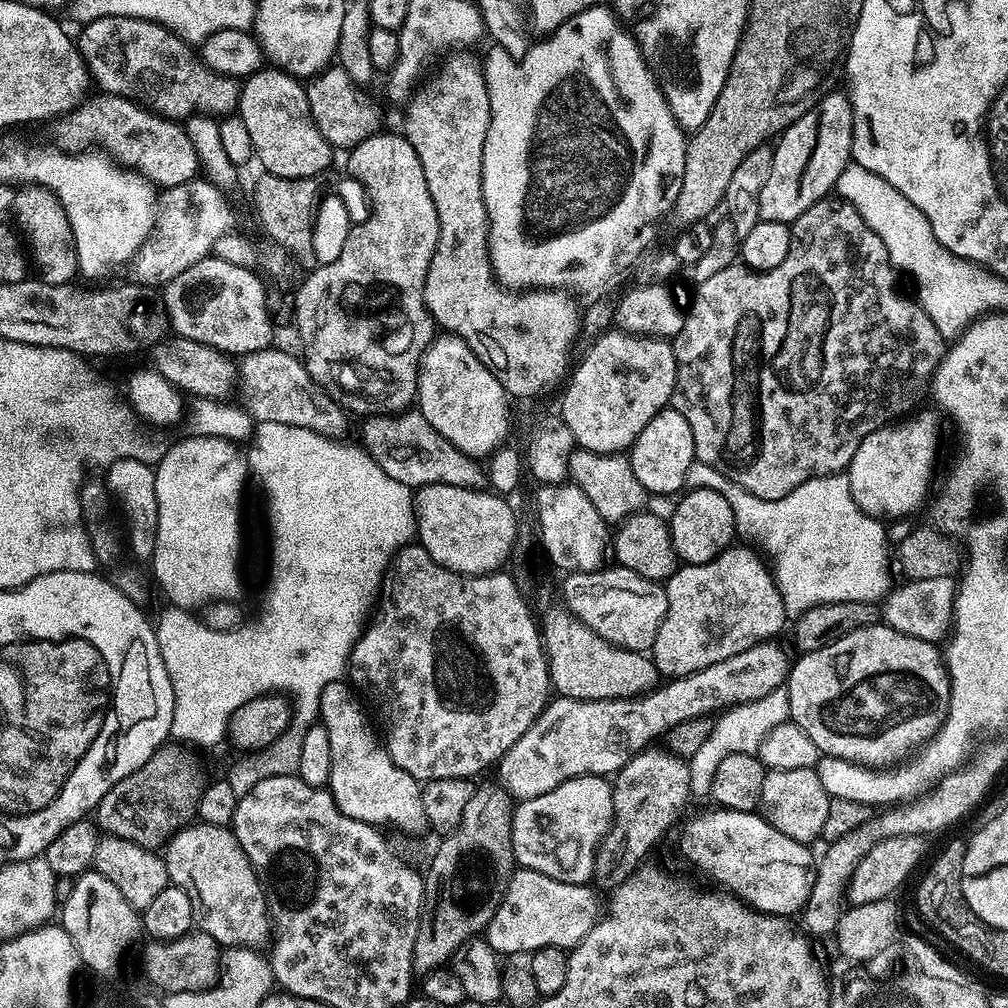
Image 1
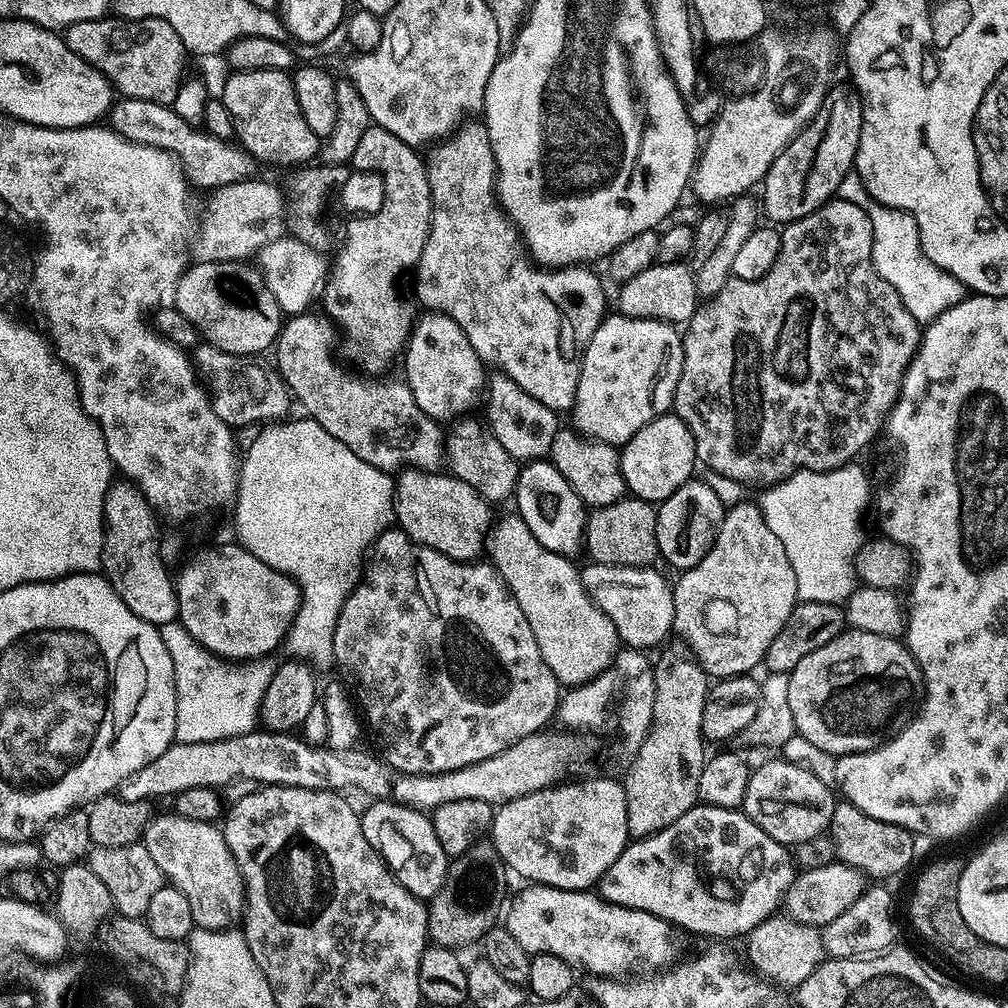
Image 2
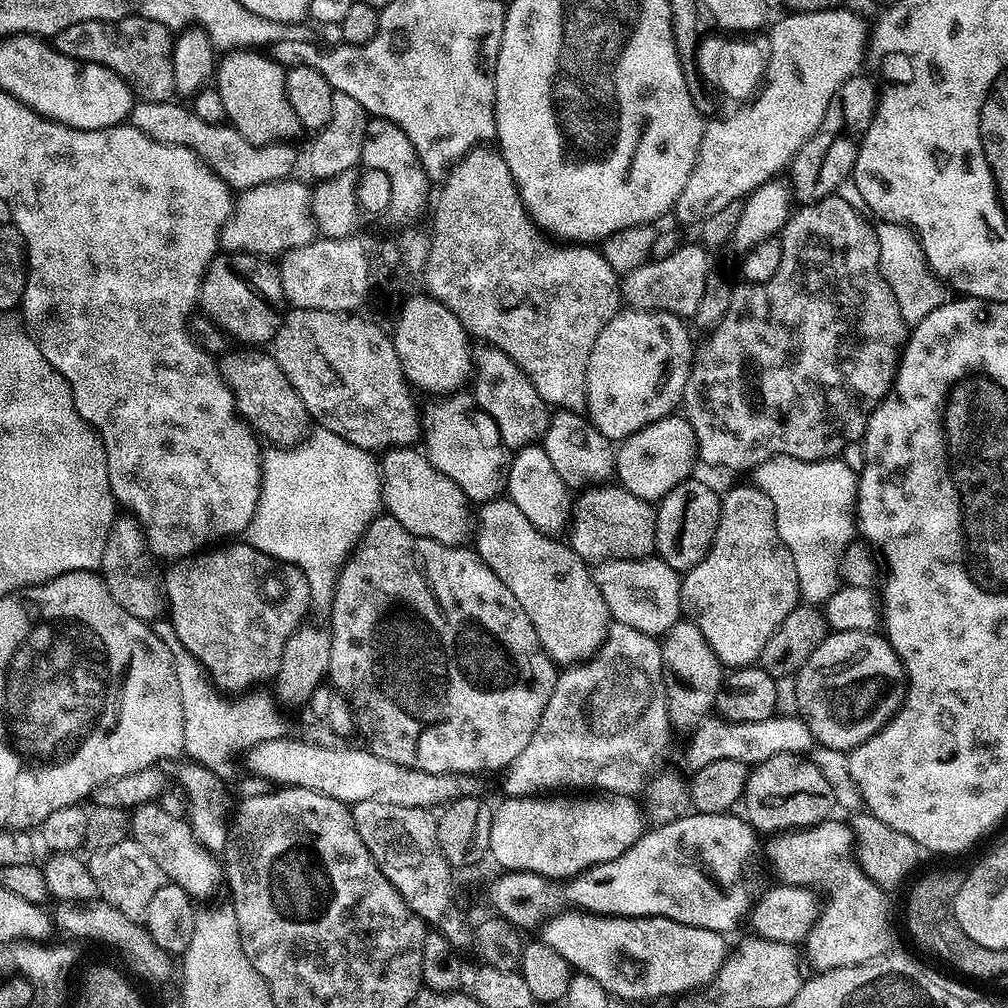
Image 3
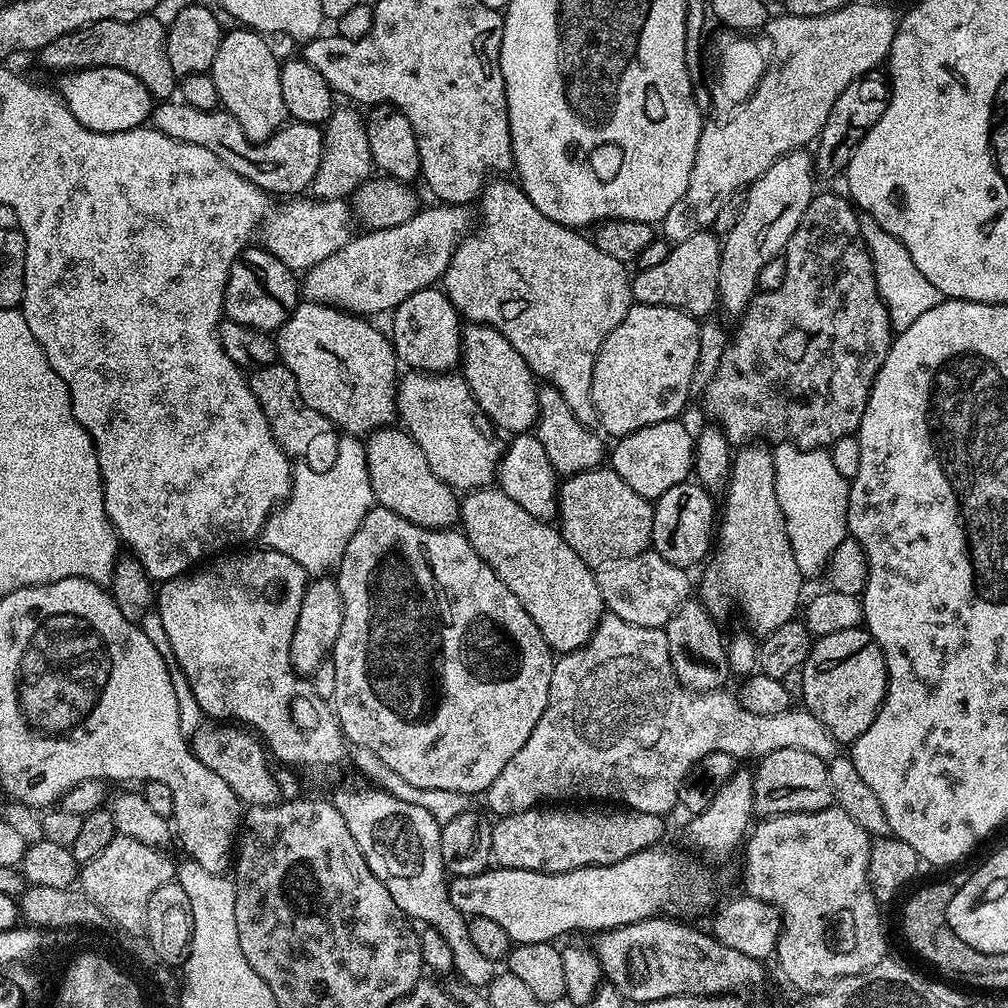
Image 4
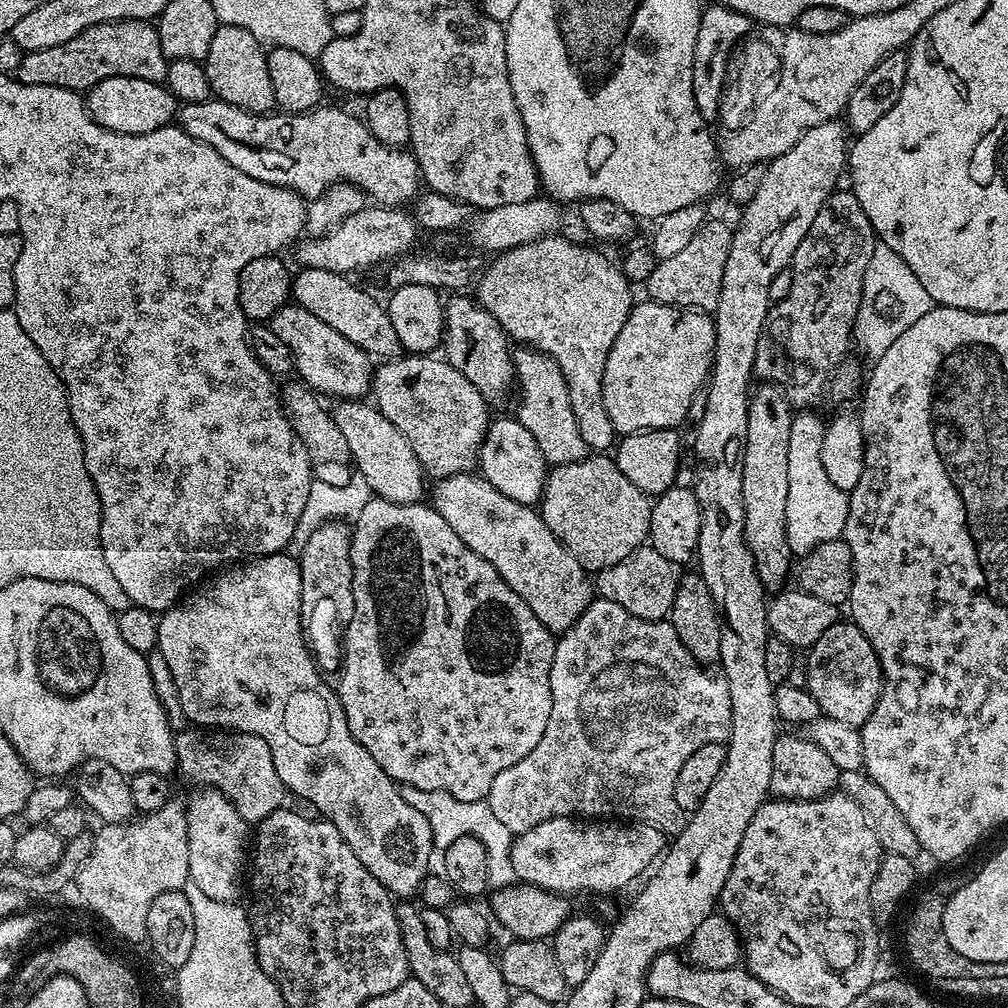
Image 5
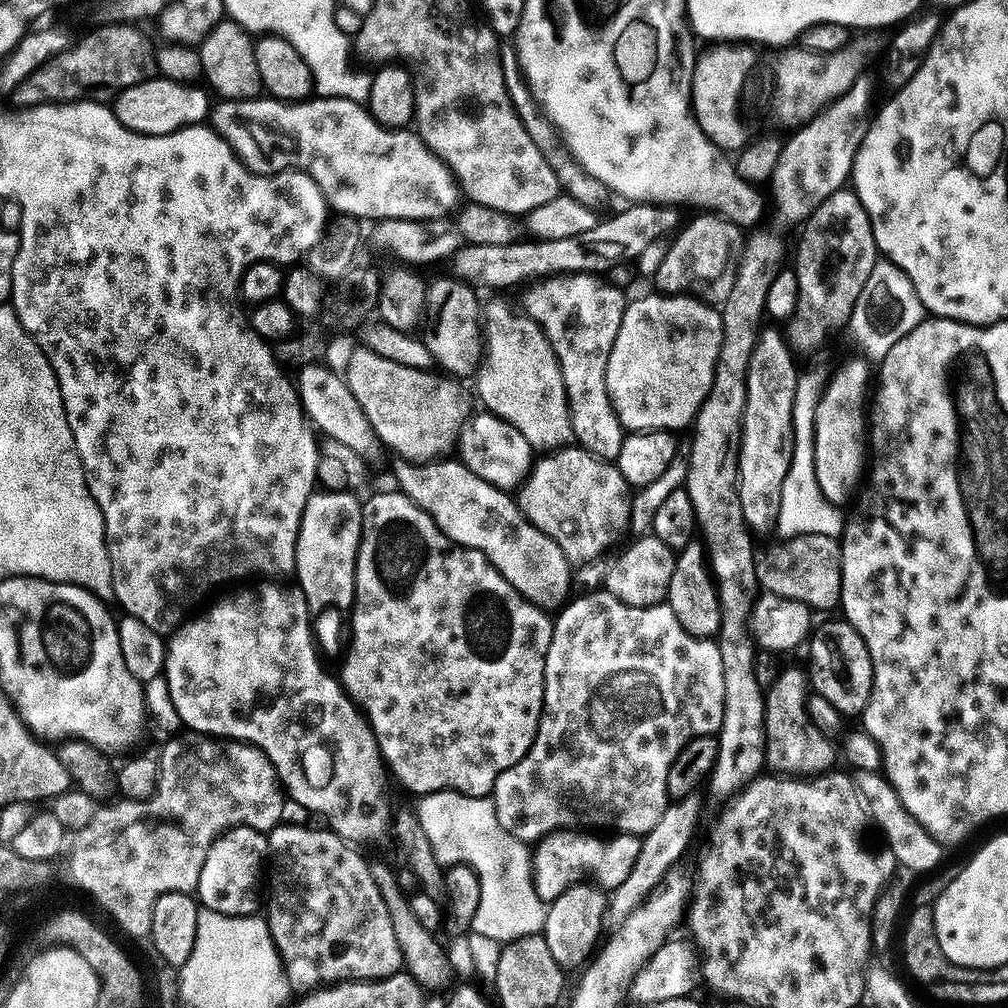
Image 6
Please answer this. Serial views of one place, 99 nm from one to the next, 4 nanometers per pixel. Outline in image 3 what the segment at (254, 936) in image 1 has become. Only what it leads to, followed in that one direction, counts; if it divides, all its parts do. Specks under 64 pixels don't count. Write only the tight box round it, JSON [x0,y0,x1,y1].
[130,803,222,901]

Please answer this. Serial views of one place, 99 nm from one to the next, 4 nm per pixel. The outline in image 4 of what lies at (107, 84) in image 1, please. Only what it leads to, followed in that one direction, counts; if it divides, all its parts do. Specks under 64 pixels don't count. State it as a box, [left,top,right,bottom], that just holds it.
[38,15,178,102]

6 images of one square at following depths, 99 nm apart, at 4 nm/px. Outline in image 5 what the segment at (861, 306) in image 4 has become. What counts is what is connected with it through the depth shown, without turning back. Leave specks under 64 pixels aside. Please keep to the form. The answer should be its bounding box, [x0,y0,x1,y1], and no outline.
[756,190,874,410]

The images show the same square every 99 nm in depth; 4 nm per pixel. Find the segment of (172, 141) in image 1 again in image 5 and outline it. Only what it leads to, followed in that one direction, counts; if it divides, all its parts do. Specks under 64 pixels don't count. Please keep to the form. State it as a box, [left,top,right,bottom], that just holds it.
[174,98,422,205]

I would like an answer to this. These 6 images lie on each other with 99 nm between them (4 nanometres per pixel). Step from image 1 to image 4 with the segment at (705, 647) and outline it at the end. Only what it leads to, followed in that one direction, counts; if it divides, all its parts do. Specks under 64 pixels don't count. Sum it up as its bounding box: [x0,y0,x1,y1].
[698,443,806,638]

